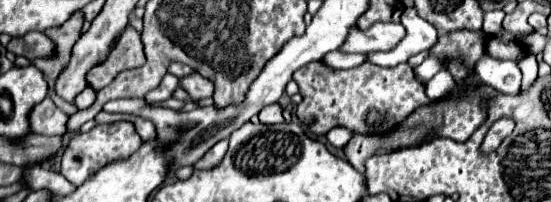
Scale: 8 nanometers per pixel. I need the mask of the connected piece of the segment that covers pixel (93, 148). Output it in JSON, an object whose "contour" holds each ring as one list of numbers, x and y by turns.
{"contour":[[116,121,116,123,98,124,88,133,78,133,70,139,68,147,62,153,62,171,60,173,68,181,72,181,76,185,82,185,94,173,98,173,102,167,106,167,108,163,128,159,132,153,136,153,140,149,140,145,142,145,142,139,140,139,138,131,134,129,134,123]]}

